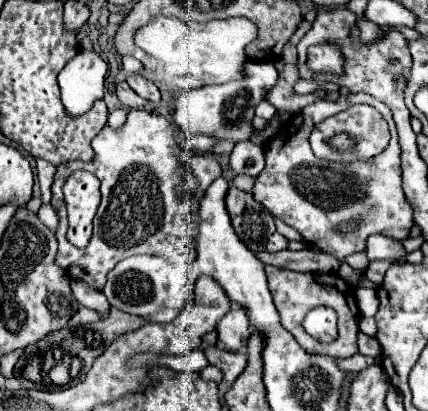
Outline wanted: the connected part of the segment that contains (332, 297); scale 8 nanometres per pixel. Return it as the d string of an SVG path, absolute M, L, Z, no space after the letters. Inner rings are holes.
M267 266L267 278L269 278L269 290L273 296L273 304L281 316L281 326L293 334L293 338L299 342L299 346L311 354L327 354L335 358L347 358L357 352L357 320L359 320L359 308L353 296L353 288L339 278L337 274L299 274L275 266ZM317 306L329 306L337 310L339 314L339 336L331 344L323 344L313 340L305 330L303 330L303 318L311 308Z

